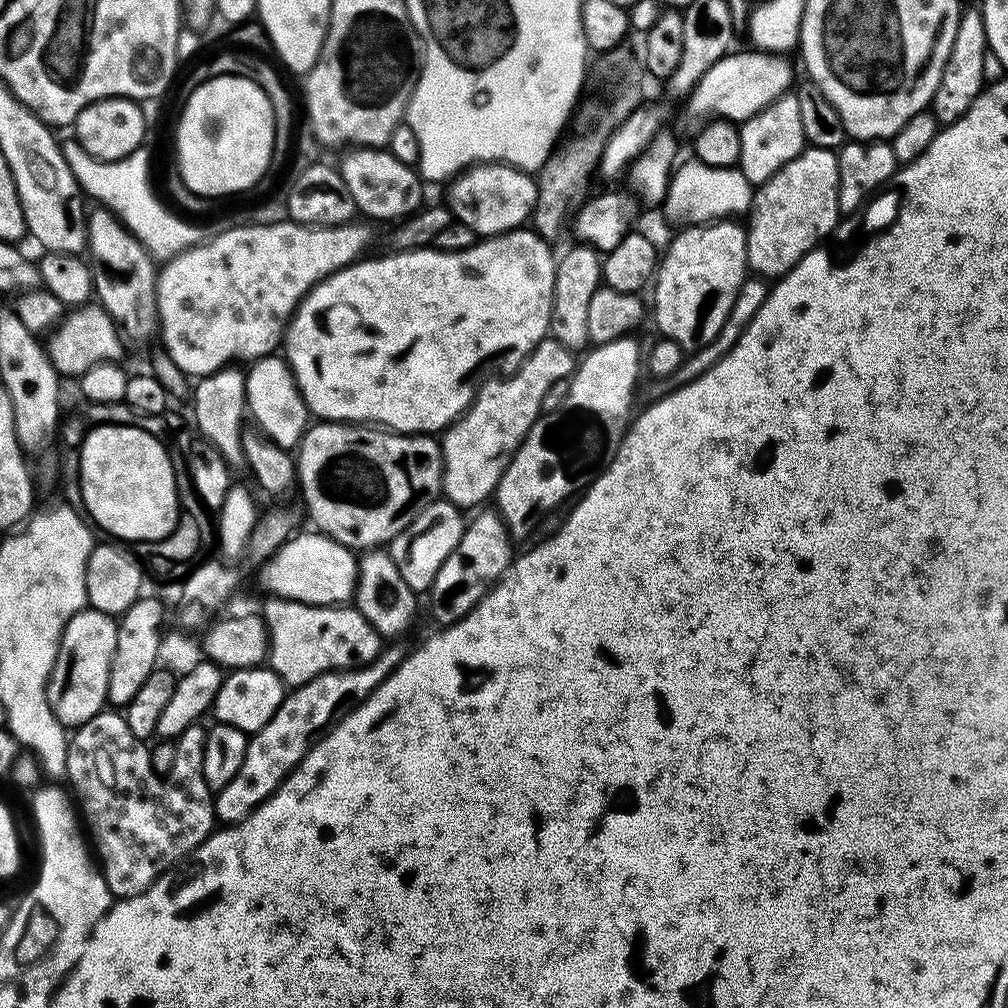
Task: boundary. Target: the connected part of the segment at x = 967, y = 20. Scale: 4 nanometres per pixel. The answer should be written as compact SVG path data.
M976 8L965 9L960 15L950 58L946 58L944 73L938 82L938 90L930 105L932 115L941 125L947 126L961 120L971 110L972 104L980 97L980 93L984 91L986 83L983 78L983 60L986 52L985 24L980 11Z

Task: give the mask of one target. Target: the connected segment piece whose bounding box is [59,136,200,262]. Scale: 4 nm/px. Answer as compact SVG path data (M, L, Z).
M69 136L62 140L60 150L82 193L89 199L100 200L125 224L139 240L150 256L158 262L169 260L180 252L199 244L200 231L186 224L179 224L169 214L167 205L153 192L147 158L134 151L115 161L94 158L80 145L78 139Z

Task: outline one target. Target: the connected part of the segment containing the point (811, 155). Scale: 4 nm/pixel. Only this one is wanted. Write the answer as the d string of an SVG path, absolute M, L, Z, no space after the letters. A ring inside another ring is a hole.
M805 147L799 156L784 164L772 177L755 189L750 215L746 220L748 233L748 266L757 277L779 278L821 242L833 235L842 219L839 208L839 162L830 148Z

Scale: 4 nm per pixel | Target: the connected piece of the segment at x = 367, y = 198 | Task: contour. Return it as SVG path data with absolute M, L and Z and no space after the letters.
M356 146L349 152L352 153L338 164L338 171L350 190L350 198L354 198L357 213L365 212L376 220L396 222L413 215L421 207L420 199L424 196L420 189L422 180L413 165L398 162L384 148Z

